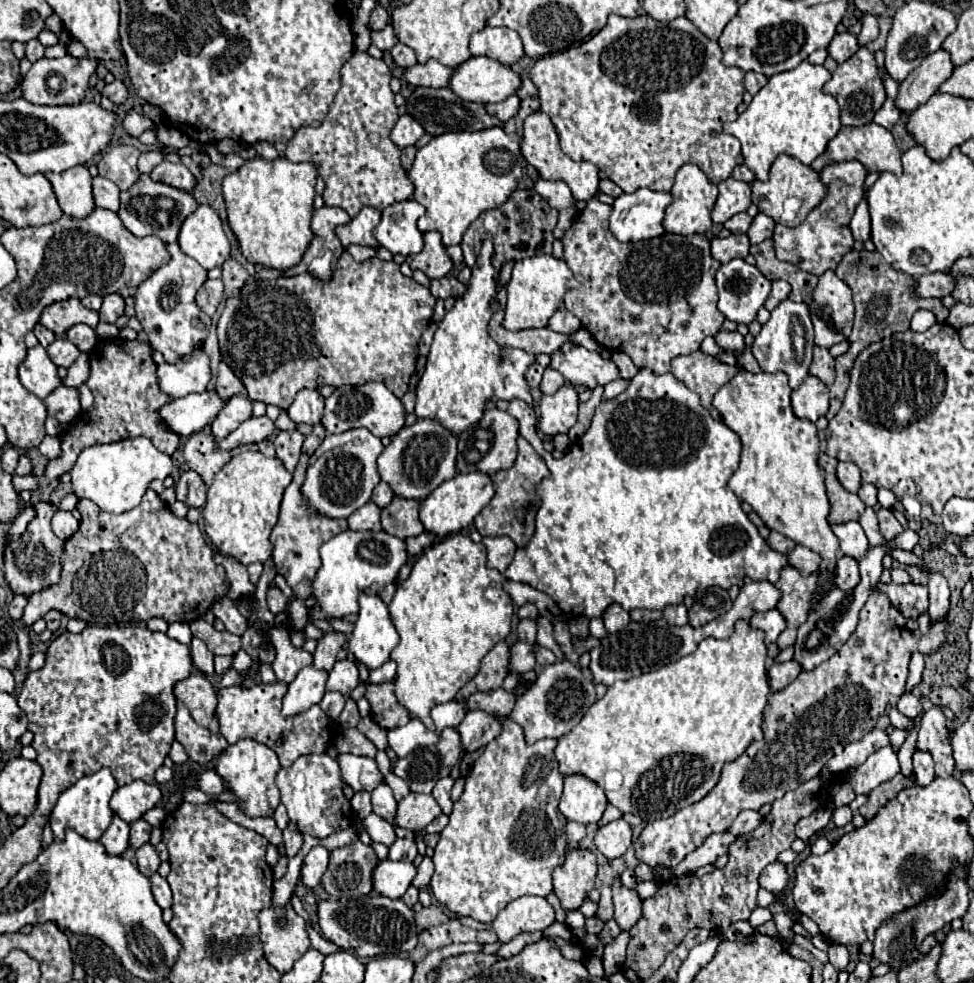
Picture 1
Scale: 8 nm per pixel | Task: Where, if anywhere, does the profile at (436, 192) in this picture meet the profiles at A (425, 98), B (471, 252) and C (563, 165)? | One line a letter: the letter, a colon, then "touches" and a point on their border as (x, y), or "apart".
A: touches (467, 130)
B: touches (467, 228)
C: touches (521, 150)

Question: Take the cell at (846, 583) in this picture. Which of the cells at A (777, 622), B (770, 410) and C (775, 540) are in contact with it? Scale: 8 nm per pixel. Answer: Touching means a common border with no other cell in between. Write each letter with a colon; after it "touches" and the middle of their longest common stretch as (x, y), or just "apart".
A: apart
B: touches (833, 571)
C: apart

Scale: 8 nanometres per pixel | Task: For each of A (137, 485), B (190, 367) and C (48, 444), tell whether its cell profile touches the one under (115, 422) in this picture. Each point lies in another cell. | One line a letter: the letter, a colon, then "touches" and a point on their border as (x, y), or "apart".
A: touches (120, 440)
B: touches (159, 385)
C: touches (61, 451)

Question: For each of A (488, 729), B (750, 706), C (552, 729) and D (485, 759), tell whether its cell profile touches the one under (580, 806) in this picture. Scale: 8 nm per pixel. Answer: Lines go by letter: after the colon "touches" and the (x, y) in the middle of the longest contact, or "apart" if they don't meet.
A: apart
B: touches (593, 782)
C: apart
D: touches (559, 800)

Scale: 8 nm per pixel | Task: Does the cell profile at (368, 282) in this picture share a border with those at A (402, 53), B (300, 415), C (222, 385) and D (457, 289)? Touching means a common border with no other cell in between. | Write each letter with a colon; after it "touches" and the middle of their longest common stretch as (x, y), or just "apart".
A: apart
B: touches (298, 392)
C: touches (236, 375)
D: touches (431, 293)

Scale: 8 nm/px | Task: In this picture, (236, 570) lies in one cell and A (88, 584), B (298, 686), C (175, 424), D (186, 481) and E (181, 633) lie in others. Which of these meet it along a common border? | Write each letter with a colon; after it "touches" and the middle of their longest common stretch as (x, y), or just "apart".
A: touches (226, 579)
B: apart
C: apart
D: apart
E: apart

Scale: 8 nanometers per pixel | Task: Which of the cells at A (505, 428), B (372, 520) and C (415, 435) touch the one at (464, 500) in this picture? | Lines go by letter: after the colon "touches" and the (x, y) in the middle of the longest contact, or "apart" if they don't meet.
A: touches (476, 470)
B: apart
C: touches (439, 484)

